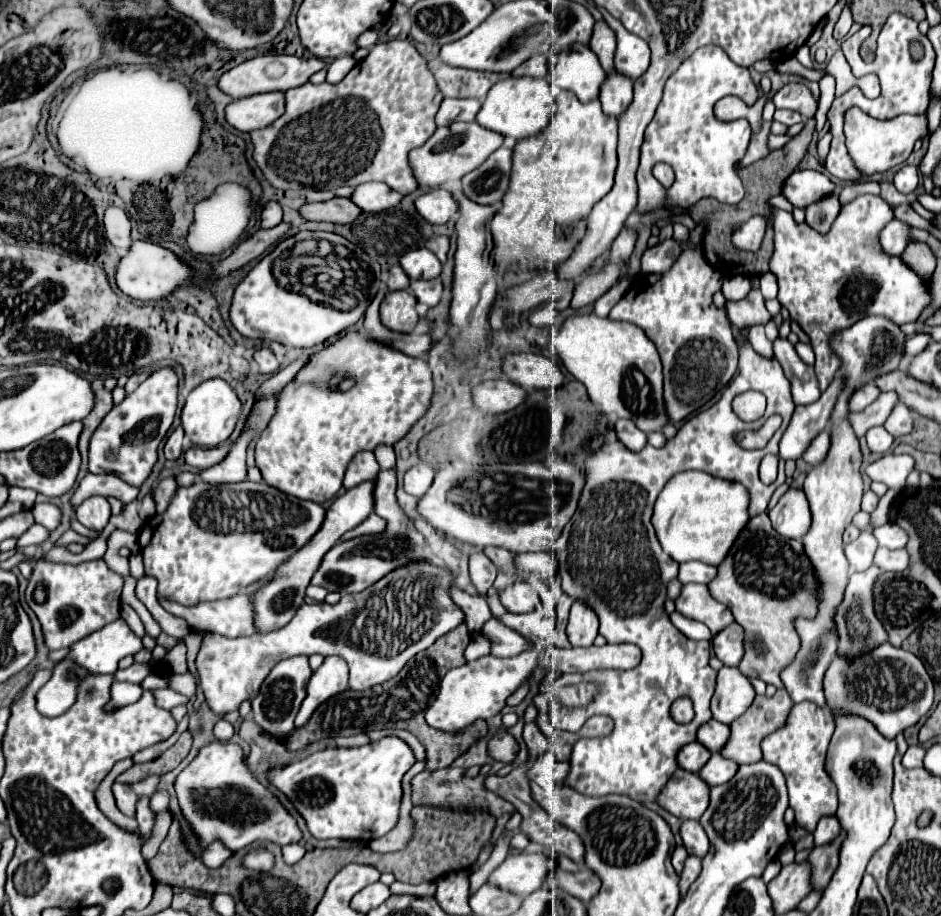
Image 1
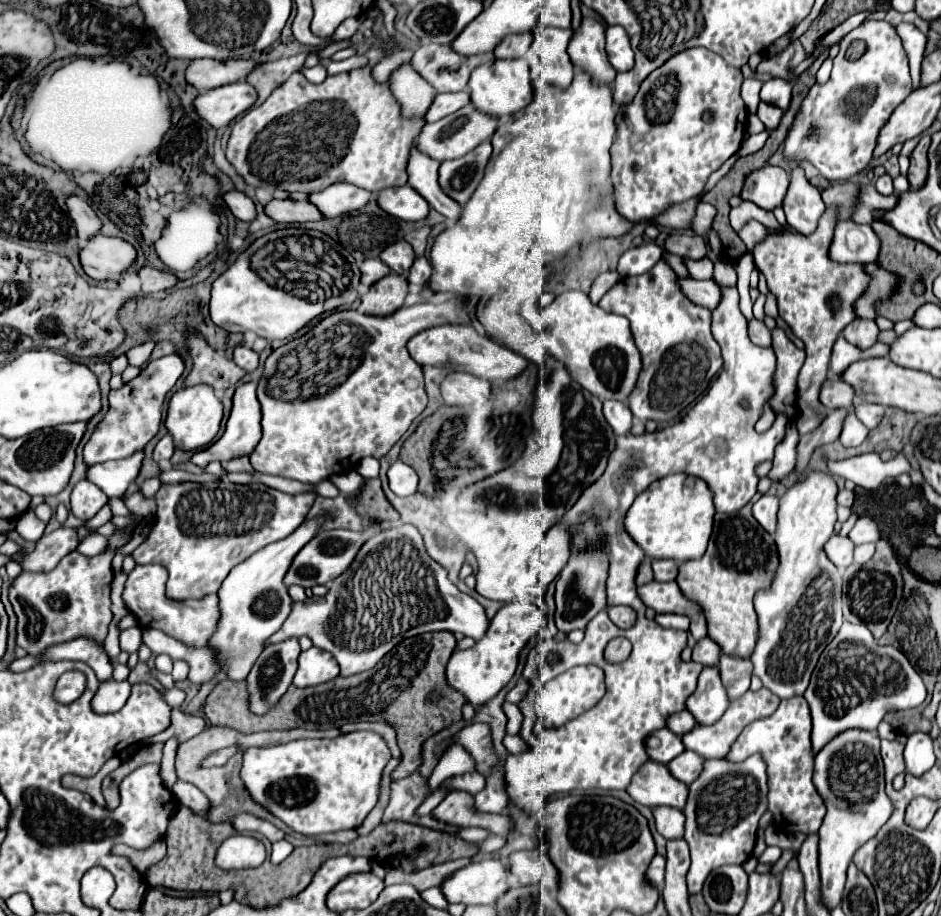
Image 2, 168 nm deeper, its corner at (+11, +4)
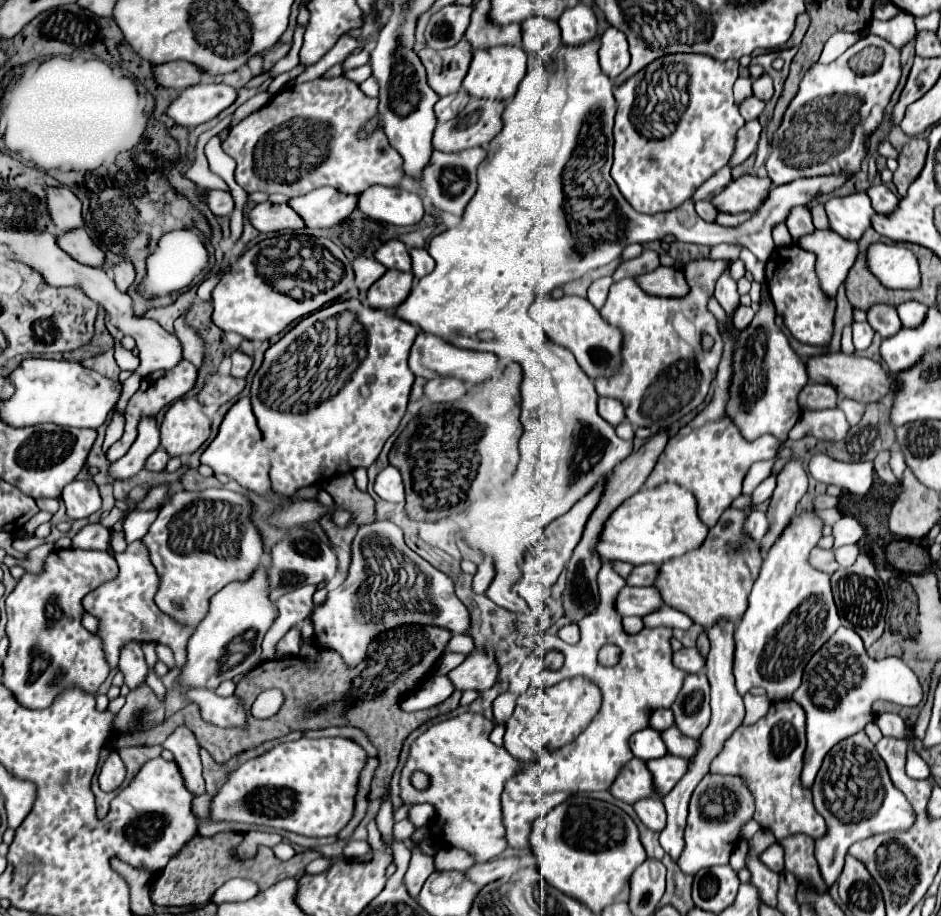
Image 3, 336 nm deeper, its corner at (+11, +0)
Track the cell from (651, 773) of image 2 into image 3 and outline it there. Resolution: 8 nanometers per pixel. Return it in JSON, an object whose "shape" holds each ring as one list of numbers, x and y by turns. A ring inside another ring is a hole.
{"shape":[[631,758,617,774,613,786,609,788,609,792,627,804,633,804,641,798,653,796,653,780,649,776,649,770,645,766,643,760,639,758]]}

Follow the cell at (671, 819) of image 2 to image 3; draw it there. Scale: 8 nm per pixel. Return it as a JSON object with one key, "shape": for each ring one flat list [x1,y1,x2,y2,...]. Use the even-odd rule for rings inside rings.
{"shape":[[641,798,633,804,633,810,637,812,639,820,653,832,661,832,665,828,665,808,659,798]]}

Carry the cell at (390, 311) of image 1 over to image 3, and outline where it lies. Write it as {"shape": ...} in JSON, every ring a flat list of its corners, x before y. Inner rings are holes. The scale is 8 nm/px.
{"shape":[[387,270,383,278,379,278,367,292,367,304,373,308,393,310,397,308,405,296,409,296,413,286,413,272]]}

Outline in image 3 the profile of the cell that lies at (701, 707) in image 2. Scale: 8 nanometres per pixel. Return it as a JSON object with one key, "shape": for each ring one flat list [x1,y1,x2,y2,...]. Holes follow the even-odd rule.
{"shape":[[703,672,689,674,683,682,681,692,671,704,677,728,689,736,699,738,709,724,709,682]]}

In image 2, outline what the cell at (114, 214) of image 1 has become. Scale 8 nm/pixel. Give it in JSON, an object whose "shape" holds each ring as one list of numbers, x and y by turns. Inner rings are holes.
{"shape":[[73,196,69,198,67,202,67,208,69,208,69,214,77,226,77,234,79,234,79,244,85,246,93,236,101,234,101,228,103,228,103,222,101,218,97,216,97,212,79,196]]}

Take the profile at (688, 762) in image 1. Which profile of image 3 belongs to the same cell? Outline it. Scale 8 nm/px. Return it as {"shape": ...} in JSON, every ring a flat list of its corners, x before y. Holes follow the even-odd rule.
{"shape":[[639,730,629,738,629,746,633,756,641,758,641,760,653,760,653,758,661,758,667,754,665,744,661,742,661,734,657,730]]}

